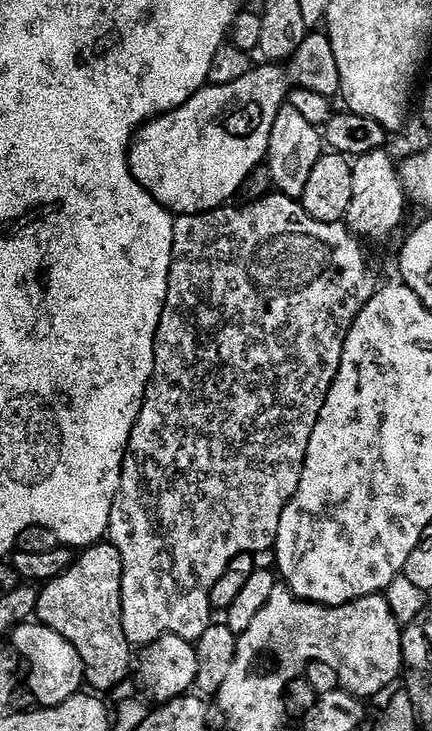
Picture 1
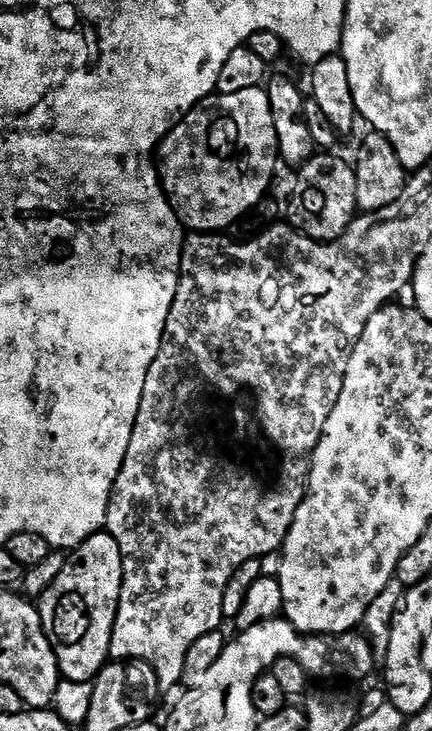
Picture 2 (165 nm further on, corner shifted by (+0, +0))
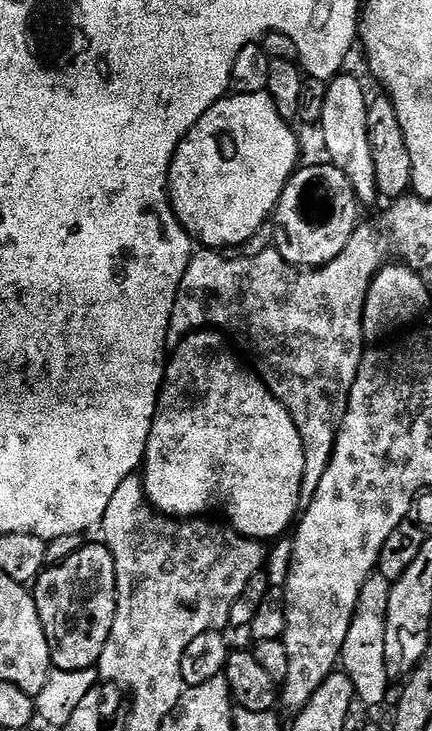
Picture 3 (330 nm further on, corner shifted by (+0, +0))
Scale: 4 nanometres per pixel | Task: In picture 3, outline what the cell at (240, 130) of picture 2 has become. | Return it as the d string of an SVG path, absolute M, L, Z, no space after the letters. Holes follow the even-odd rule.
M267 92L246 94L245 96L225 95L223 100L219 100L214 106L210 106L210 110L206 110L206 114L202 114L202 118L198 118L196 125L185 134L183 140L177 146L172 165L168 167L168 203L172 205L178 222L188 231L193 241L200 243L201 240L204 243L201 245L208 250L232 250L242 242L246 242L246 238L250 238L250 234L254 234L254 230L258 230L263 224L269 223L270 217L275 213L276 203L280 200L282 190L301 163L300 144L296 141L295 134L292 133L292 127L293 125L289 121L280 117Z

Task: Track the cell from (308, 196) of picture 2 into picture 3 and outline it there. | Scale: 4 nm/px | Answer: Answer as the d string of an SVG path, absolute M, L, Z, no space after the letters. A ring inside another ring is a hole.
M331 162L323 163L312 164L309 168L297 167L276 203L274 247L288 264L301 270L320 268L323 264L334 262L334 258L346 250L346 242L350 242L361 219L362 208L351 188L350 179Z

